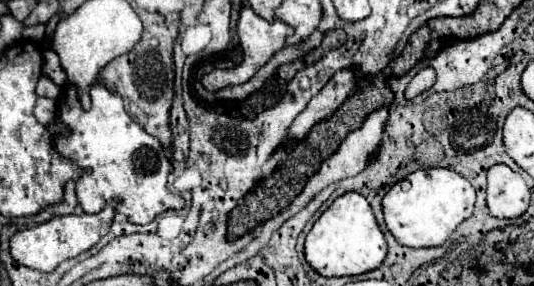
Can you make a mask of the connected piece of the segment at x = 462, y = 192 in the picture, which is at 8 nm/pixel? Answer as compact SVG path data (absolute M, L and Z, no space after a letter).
M421 168L421 170L411 172L407 176L407 180L411 182L409 188L403 188L403 184L397 182L383 198L383 214L385 214L385 224L387 224L389 232L395 236L395 240L399 244L409 246L409 248L441 246L453 234L453 230L473 214L475 188L469 184L469 180L465 180L461 174L457 174L455 170L449 170L449 168L427 168L427 170Z

